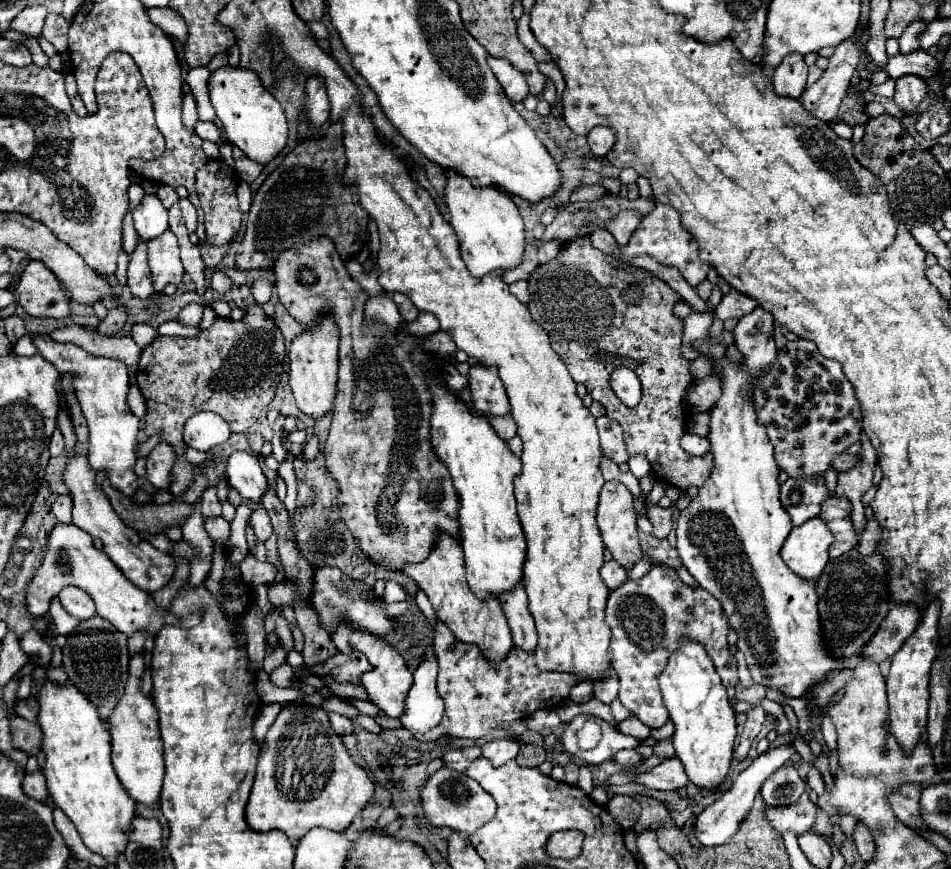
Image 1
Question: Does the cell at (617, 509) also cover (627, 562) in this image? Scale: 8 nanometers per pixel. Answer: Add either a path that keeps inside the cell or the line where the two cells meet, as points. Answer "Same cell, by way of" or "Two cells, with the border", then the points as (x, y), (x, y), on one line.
Same cell, by way of (621, 535)

